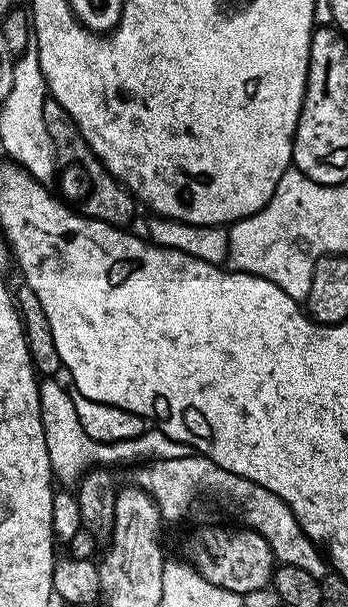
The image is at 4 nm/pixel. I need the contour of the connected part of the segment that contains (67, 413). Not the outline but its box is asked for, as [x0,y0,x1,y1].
[41,381,195,484]

